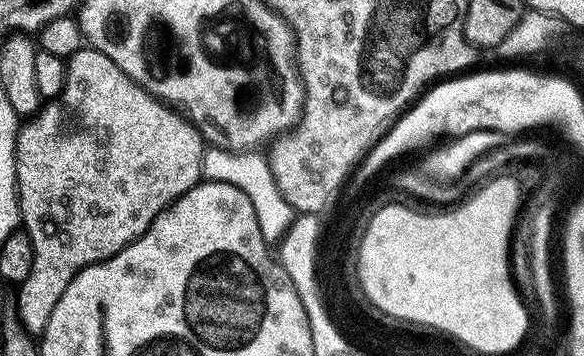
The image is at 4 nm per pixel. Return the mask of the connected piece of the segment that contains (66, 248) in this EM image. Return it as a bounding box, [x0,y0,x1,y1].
[18,47,208,335]

